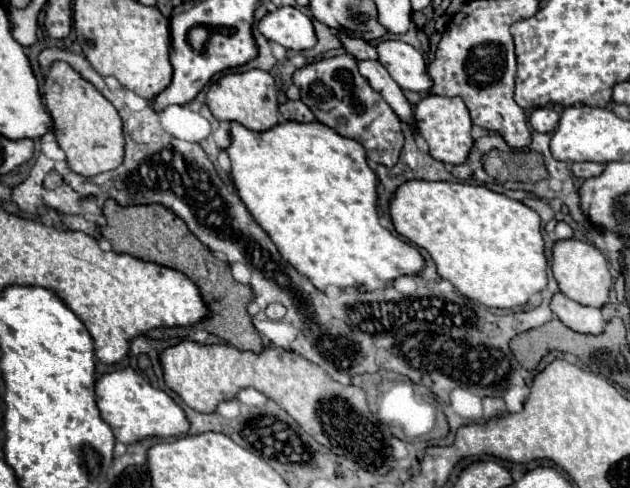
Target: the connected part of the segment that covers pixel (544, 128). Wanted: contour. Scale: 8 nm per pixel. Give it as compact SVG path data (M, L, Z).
M540 107L530 113L530 127L538 133L552 133L558 125L560 115L552 107Z

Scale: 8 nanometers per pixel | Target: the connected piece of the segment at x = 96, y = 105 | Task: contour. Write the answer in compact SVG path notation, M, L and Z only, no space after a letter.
M56 61L44 79L44 103L56 125L56 141L68 157L68 167L84 177L116 169L124 161L122 119L114 105L68 63Z

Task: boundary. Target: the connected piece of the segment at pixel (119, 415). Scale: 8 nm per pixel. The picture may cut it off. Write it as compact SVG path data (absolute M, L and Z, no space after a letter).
M132 367L102 375L96 383L96 403L102 419L112 427L116 439L126 445L146 437L180 437L190 429L184 409L170 395L152 387Z

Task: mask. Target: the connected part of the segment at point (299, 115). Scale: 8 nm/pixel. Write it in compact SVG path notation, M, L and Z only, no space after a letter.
M286 101L284 105L280 105L280 113L288 121L298 121L298 123L310 123L310 121L314 121L312 111L302 101Z

